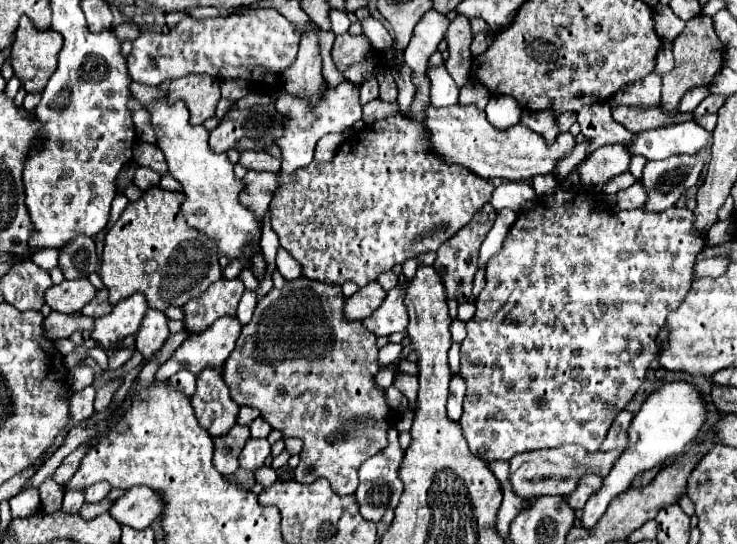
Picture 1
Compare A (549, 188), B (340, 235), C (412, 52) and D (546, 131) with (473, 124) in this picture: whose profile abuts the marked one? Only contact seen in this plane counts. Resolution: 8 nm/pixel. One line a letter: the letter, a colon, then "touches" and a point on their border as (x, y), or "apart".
A: touches (540, 174)
B: touches (454, 163)
C: touches (425, 113)
D: touches (539, 134)

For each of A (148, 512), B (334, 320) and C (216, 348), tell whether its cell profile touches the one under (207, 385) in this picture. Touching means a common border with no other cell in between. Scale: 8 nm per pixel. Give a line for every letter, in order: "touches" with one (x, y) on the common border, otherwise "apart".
A: apart
B: touches (229, 388)
C: touches (208, 366)

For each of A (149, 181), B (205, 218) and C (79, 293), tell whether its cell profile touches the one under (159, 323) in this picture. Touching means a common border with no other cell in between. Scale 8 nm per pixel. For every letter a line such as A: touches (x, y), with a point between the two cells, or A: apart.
A: apart
B: apart
C: apart

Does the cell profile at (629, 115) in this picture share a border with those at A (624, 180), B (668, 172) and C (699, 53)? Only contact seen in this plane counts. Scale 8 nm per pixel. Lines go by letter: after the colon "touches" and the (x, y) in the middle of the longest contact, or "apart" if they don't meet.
A: apart
B: apart
C: touches (667, 111)

